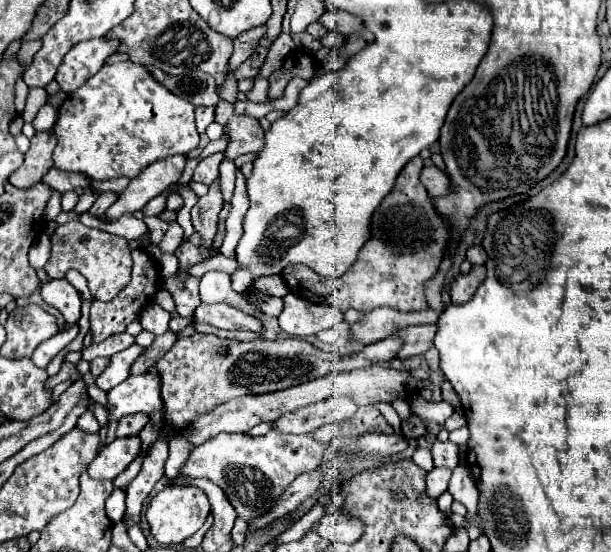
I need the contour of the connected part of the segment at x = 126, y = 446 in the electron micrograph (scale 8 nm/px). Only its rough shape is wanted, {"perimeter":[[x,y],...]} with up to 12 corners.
{"perimeter":[[116,438],[88,466],[114,480],[140,454],[140,438]]}

